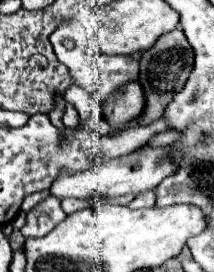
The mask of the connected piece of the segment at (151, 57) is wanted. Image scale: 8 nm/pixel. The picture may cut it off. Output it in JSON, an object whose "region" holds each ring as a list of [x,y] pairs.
{"region":[[[180,28],[160,36],[160,40],[150,50],[146,50],[140,58],[138,82],[144,90],[146,104],[144,104],[142,114],[136,120],[128,122],[128,126],[146,126],[146,124],[152,124],[154,120],[160,120],[164,116],[166,106],[172,102],[174,94],[184,88],[184,84],[192,72],[192,64],[194,64],[194,52]]]}

